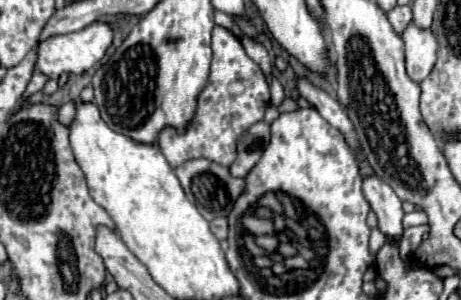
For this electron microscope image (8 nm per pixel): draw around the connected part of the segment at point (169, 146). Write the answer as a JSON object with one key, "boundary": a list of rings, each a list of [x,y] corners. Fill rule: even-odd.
{"boundary":[[[216,25],[211,35],[212,71],[208,85],[200,93],[196,117],[186,133],[178,133],[174,129],[164,129],[158,139],[158,147],[164,153],[166,161],[172,167],[182,165],[188,159],[206,157],[220,165],[230,165],[236,159],[236,141],[238,137],[254,123],[264,119],[264,111],[270,103],[270,89],[260,67],[246,55],[240,39]],[[234,87],[240,87],[236,91]]]}

